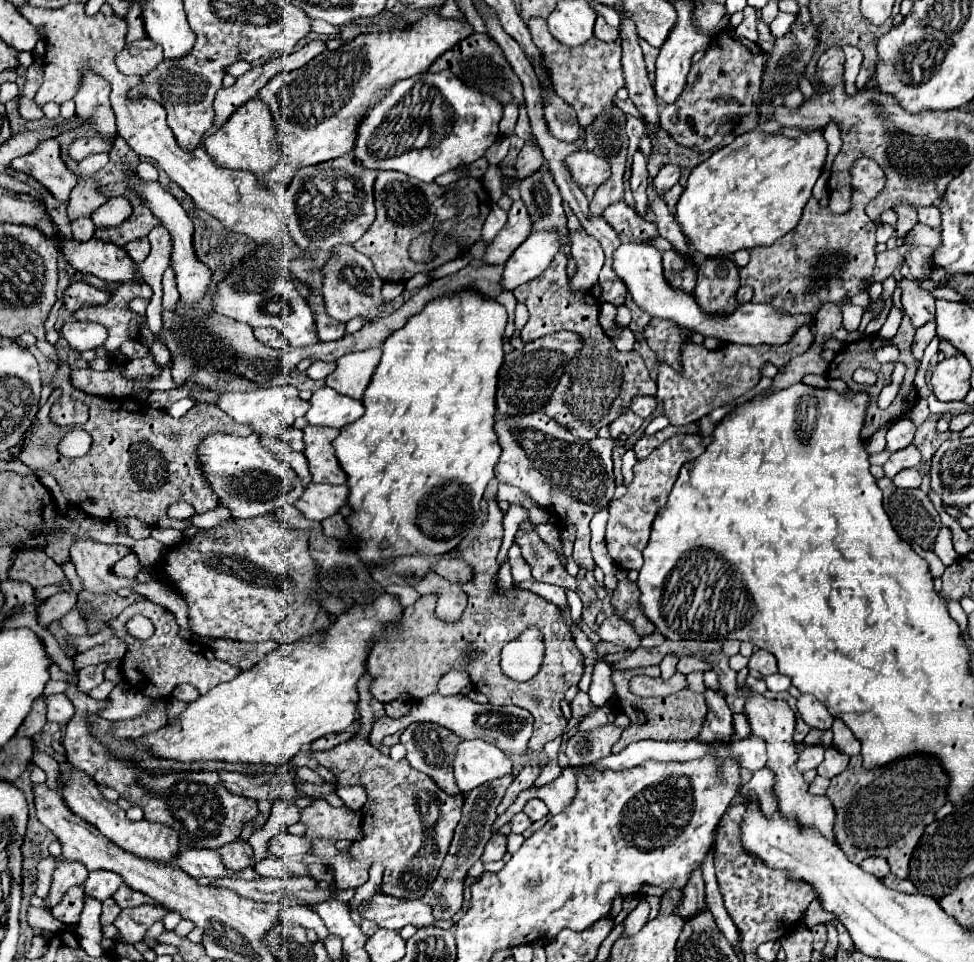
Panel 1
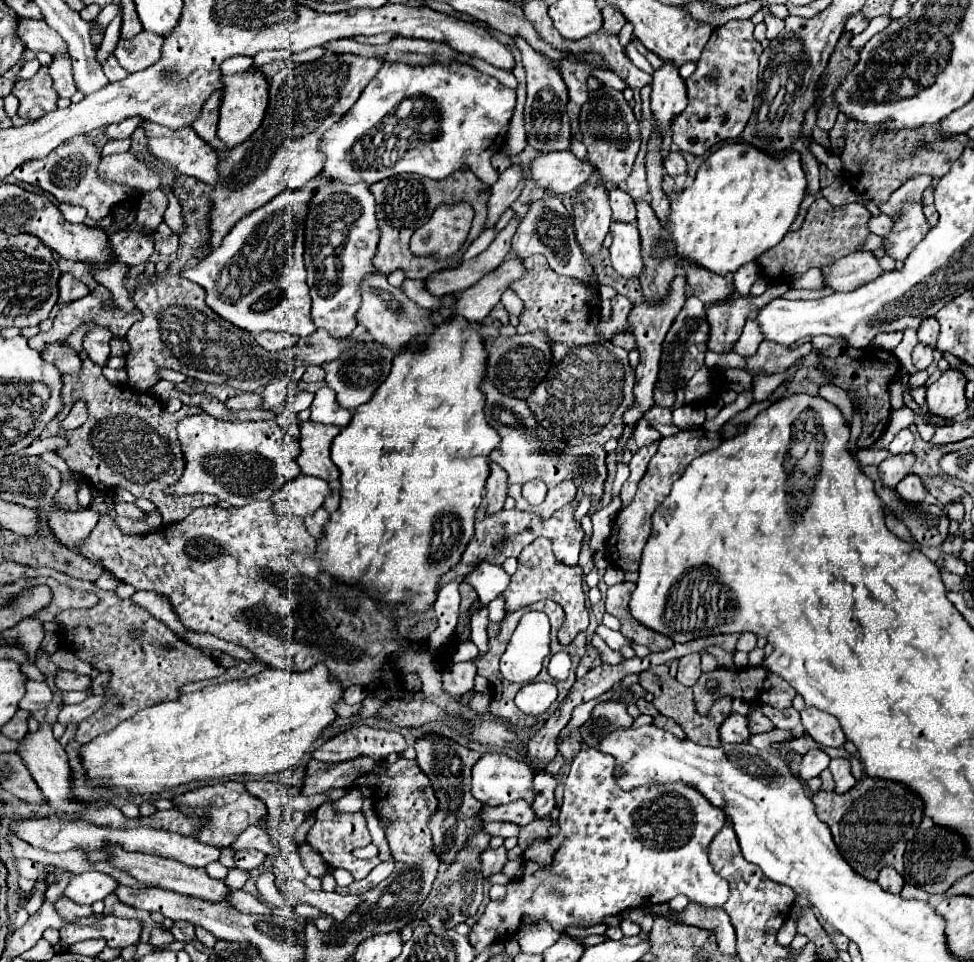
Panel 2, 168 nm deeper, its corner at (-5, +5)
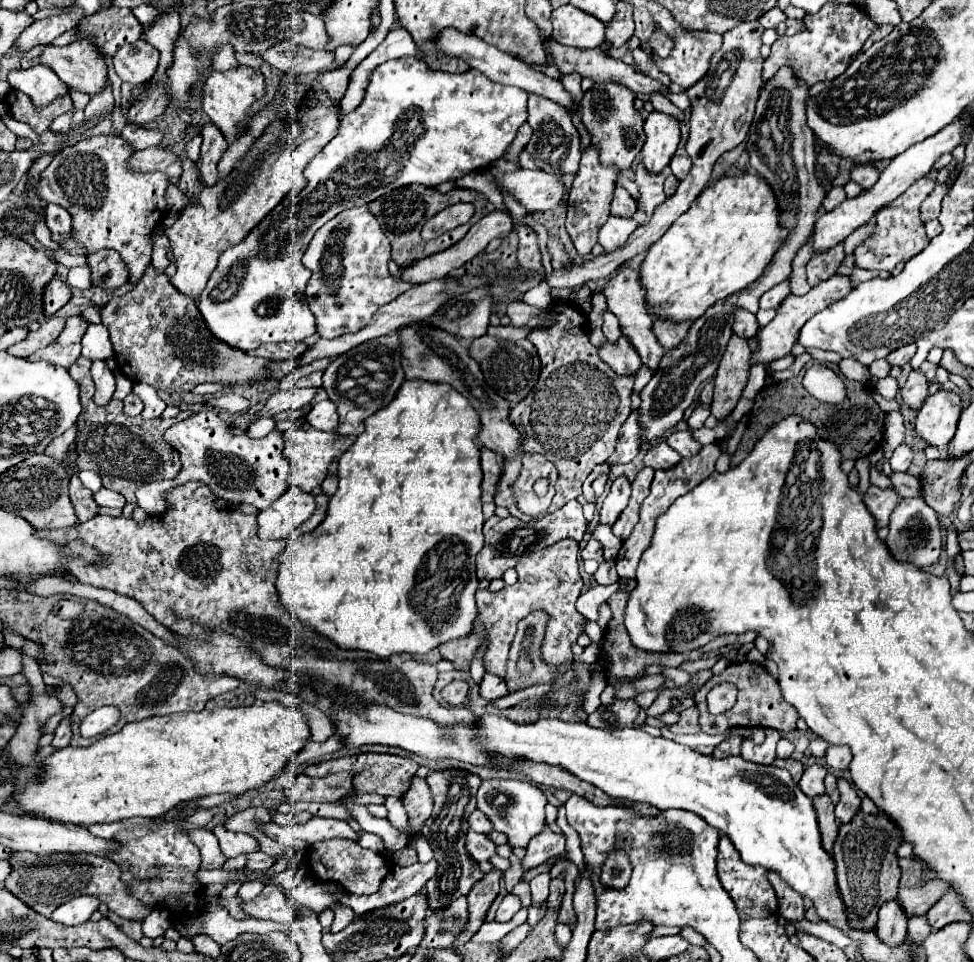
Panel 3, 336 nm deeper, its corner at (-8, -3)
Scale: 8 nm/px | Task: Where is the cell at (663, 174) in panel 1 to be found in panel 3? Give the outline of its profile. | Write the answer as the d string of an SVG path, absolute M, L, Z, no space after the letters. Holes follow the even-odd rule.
M674 155L668 167L670 167L672 175L682 181L682 179L688 175L688 171L690 171L690 159L684 157L684 155L682 155L682 157L680 157L680 155Z

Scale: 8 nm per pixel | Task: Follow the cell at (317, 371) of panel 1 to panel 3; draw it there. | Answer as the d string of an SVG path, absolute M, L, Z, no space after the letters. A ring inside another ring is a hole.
M304 387L304 389L292 389L292 391L276 391L266 401L264 409L260 411L262 417L274 417L280 411L286 409L300 409L309 404L314 395L318 393L318 387Z

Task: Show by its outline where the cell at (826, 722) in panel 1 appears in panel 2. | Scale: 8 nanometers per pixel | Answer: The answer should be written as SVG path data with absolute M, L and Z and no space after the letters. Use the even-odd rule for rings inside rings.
M805 707L801 711L801 723L805 727L805 733L811 735L817 743L827 745L827 747L843 747L845 745L845 735L839 729L839 721L831 717L829 713L823 713L813 707Z

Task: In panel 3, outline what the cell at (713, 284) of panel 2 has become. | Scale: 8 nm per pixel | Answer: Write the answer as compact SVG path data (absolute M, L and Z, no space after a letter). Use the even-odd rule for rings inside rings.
M736 307L734 309L734 327L732 329L734 329L734 333L738 337L746 337L748 339L748 337L754 337L758 333L760 325L758 325L754 313L750 313L750 311L742 309L742 307Z

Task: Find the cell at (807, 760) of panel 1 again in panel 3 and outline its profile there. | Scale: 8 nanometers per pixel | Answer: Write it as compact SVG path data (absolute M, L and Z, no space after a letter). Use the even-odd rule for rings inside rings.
M810 765L810 767L804 771L798 787L800 787L808 797L822 795L822 793L824 793L824 777L826 777L826 773L828 773L826 767L822 767L822 765Z

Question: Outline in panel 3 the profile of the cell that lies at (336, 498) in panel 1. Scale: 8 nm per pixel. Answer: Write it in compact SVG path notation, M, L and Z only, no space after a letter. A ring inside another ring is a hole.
M288 487L268 509L258 513L258 537L284 539L312 517L316 499L298 487Z

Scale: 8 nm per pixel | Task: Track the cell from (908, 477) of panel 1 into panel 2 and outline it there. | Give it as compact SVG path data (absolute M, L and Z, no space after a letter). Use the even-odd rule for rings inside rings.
M907 475L899 485L897 485L897 495L899 499L905 499L905 503L911 507L915 503L923 503L925 499L925 487L919 475Z

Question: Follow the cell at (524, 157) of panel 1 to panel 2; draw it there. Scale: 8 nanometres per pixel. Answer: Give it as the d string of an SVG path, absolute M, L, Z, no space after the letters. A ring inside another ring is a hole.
M509 167L503 171L497 179L497 183L491 187L491 197L487 203L487 221L485 229L491 229L505 209L511 207L511 203L521 195L521 189L525 185L525 177L521 167Z

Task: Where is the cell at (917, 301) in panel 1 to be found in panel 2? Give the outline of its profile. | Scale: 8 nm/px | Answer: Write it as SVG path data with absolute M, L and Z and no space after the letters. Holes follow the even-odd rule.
M925 319L925 323L919 327L917 331L919 335L919 341L931 349L937 349L935 343L937 343L937 335L939 335L939 323L935 319Z

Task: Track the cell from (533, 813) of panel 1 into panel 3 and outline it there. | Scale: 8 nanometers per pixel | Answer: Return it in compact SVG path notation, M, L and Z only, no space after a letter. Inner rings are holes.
M478 809L470 815L470 827L478 833L490 833L494 829L492 823L486 819L486 815L482 815L482 811L478 811Z

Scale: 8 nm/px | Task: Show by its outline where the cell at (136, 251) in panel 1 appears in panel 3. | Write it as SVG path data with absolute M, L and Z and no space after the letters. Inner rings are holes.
M100 249L96 253L90 253L88 263L90 263L94 287L100 285L104 289L114 289L124 285L130 277L126 263L120 259L118 251L114 249Z

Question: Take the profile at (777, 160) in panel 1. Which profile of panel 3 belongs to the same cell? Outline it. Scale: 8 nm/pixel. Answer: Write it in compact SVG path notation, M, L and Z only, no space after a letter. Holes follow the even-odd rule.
M744 171L740 175L724 175L714 185L706 187L702 195L692 201L690 209L682 213L650 247L646 259L642 261L642 285L646 287L648 313L674 321L698 319L698 315L702 315L718 299L742 291L758 279L788 233L788 229L780 225L778 211L778 199L770 189L770 183L756 173Z

